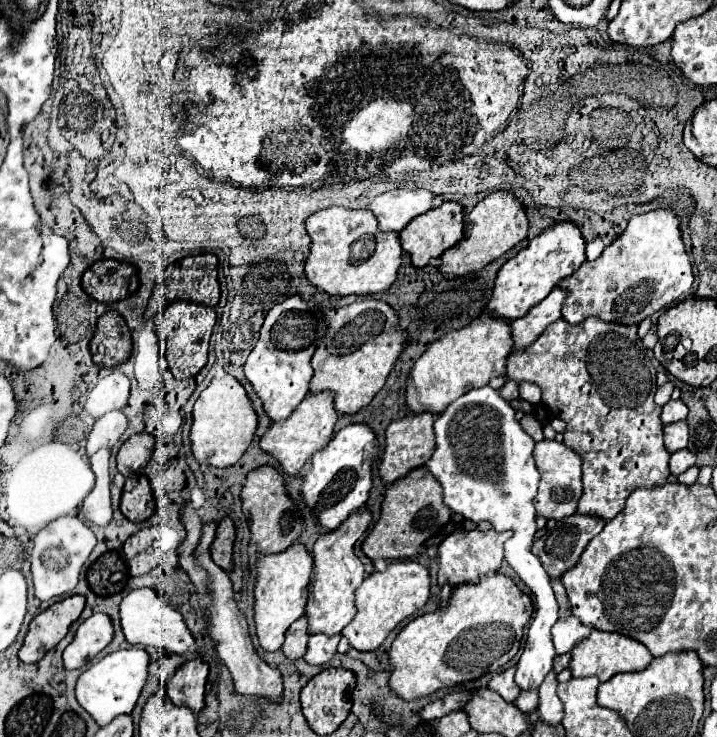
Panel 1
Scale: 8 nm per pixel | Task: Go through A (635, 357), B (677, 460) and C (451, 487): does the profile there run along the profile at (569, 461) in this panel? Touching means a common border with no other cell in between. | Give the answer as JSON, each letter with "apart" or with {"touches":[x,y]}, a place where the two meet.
{"A":{"touches":[581,471]},"B":"apart","C":{"touches":[539,479]}}

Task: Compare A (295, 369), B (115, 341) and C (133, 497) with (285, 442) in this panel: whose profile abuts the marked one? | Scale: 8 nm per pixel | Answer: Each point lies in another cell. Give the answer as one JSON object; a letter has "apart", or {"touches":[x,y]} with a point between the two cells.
{"A":{"touches":[292,412]},"B":"apart","C":"apart"}

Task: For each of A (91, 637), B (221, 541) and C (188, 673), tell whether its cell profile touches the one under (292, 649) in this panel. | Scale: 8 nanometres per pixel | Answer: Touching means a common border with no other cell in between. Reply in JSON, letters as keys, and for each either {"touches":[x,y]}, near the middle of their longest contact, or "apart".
{"A":"apart","B":"apart","C":"apart"}

